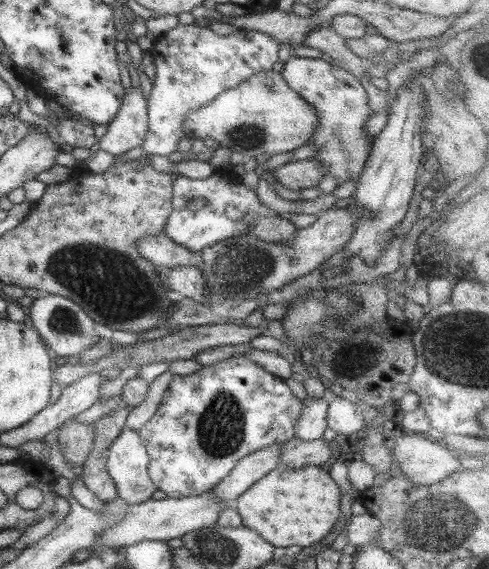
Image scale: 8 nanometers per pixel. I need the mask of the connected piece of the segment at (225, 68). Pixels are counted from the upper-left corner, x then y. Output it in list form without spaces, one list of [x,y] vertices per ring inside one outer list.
[[[178,24],[162,33],[156,46],[149,47],[155,74],[147,96],[148,129],[141,144],[142,150],[166,157],[176,151],[184,116],[252,75],[271,70],[272,64],[278,60],[278,49],[279,44],[272,37],[252,29],[237,29],[224,36],[213,33],[208,26]]]

